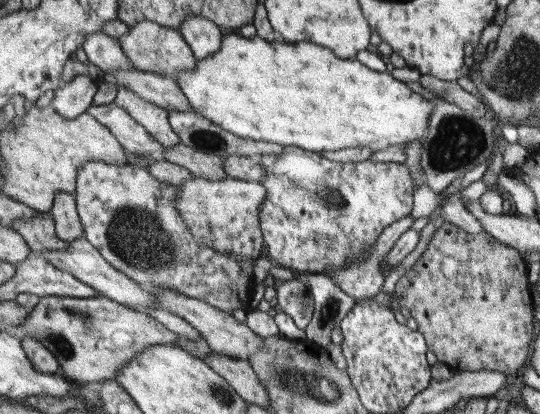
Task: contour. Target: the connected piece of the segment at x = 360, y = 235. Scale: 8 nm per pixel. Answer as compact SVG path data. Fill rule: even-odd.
M285 145L281 155L263 155L257 161L265 169L265 177L259 183L267 189L267 199L259 209L261 233L265 237L263 255L275 265L299 275L325 275L329 269L355 263L355 259L371 249L385 227L407 217L413 207L415 185L405 163L371 163L369 159L341 163L325 159L323 153L293 149L293 145Z

